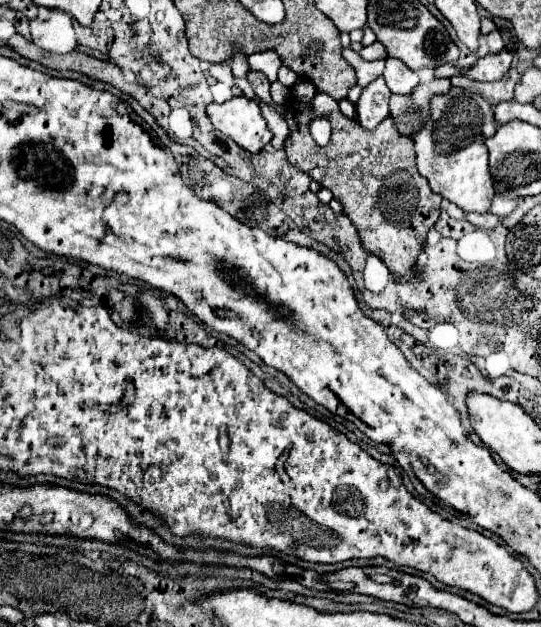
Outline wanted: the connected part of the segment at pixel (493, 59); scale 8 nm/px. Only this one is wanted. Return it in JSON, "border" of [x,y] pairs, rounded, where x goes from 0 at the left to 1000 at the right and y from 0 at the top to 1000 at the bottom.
{"border":[[[930,80],[922,86],[904,86],[885,93],[856,121],[867,121],[874,128],[896,128],[896,131],[926,128],[933,115],[945,108],[945,99],[948,99],[948,86],[941,80]]]}

